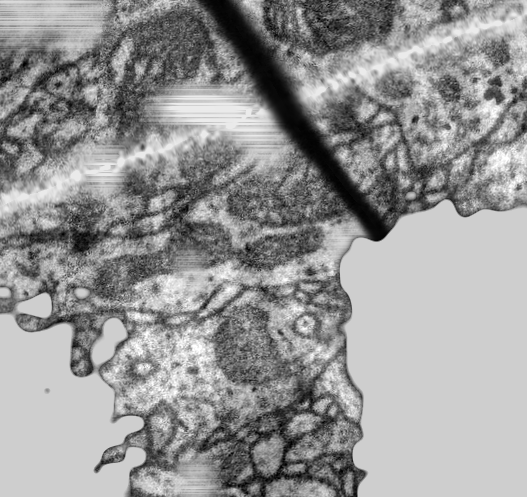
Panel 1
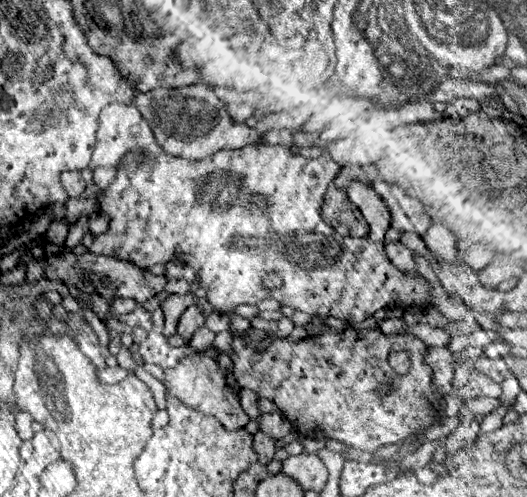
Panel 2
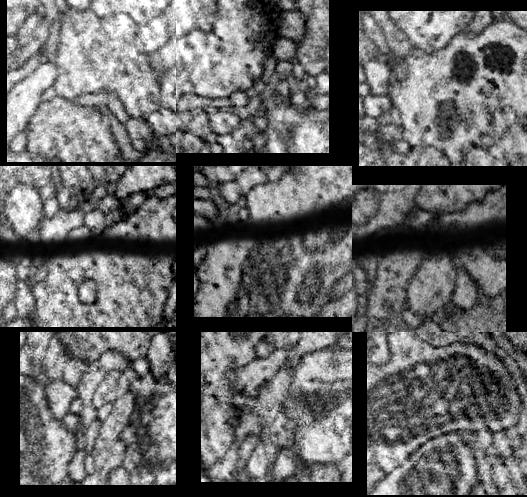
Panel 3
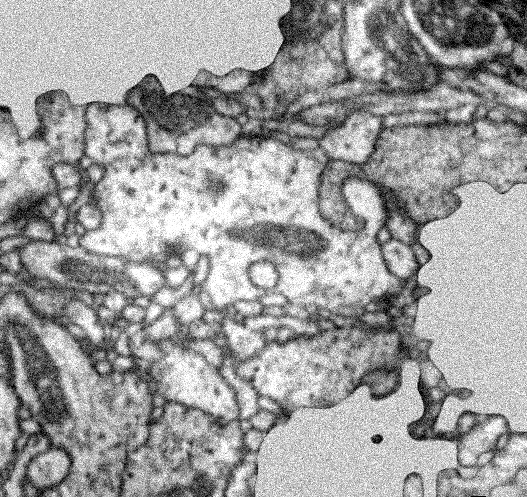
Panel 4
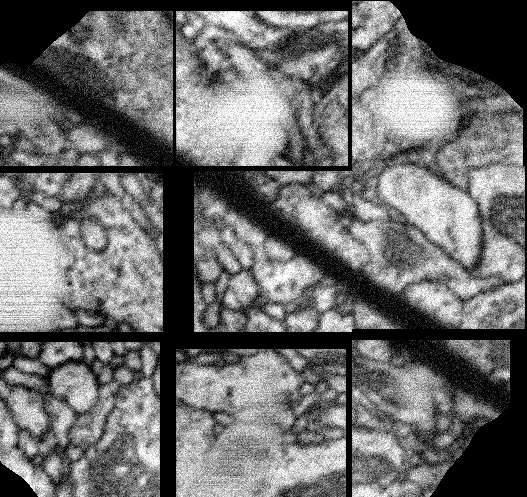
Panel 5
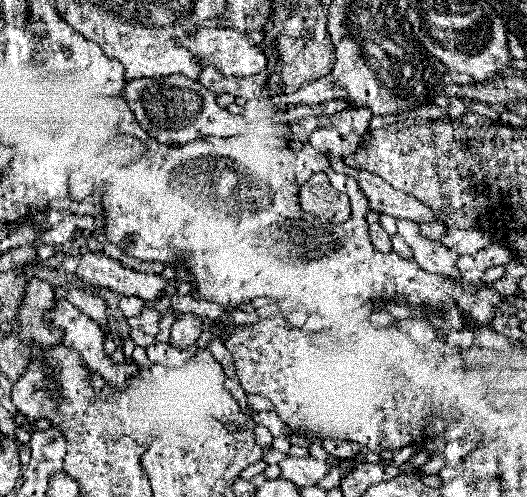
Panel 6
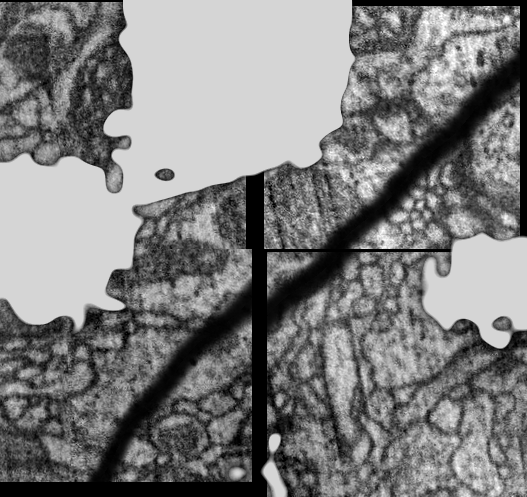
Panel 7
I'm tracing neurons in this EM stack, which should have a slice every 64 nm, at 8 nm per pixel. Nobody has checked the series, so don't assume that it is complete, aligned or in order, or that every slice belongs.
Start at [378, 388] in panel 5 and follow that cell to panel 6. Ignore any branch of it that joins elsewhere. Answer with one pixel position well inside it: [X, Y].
[102, 271]

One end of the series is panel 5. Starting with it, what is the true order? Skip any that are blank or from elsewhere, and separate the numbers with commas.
5, 4, 2, 6, 3, 7, 1

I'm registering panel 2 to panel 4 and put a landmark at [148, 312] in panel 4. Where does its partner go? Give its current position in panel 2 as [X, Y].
[155, 318]

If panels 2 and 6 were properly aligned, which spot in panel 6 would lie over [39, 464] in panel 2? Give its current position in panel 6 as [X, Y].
[41, 464]

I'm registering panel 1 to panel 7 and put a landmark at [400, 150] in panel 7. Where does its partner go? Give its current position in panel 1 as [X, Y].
[348, 141]

